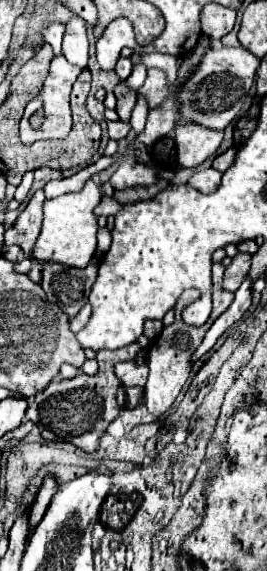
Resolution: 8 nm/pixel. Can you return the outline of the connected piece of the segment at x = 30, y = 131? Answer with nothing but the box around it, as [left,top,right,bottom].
[19,58,81,144]

